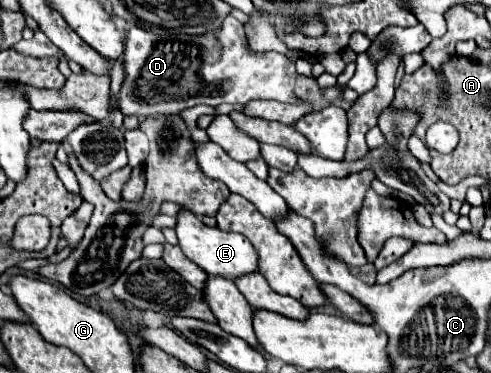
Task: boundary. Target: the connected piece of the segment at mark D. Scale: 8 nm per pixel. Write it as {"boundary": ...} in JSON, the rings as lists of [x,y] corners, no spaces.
{"boundary":[[[231,16],[223,20],[217,32],[205,32],[189,38],[175,32],[153,34],[141,28],[129,28],[125,44],[125,72],[127,78],[123,82],[117,104],[121,106],[123,114],[135,114],[139,118],[155,114],[177,114],[183,108],[191,108],[197,104],[245,104],[249,100],[309,104],[315,110],[321,110],[337,102],[343,90],[351,88],[357,94],[365,94],[377,82],[375,66],[371,64],[367,54],[359,54],[355,74],[347,84],[321,88],[315,78],[299,74],[293,62],[283,54],[249,52],[243,24]]]}

